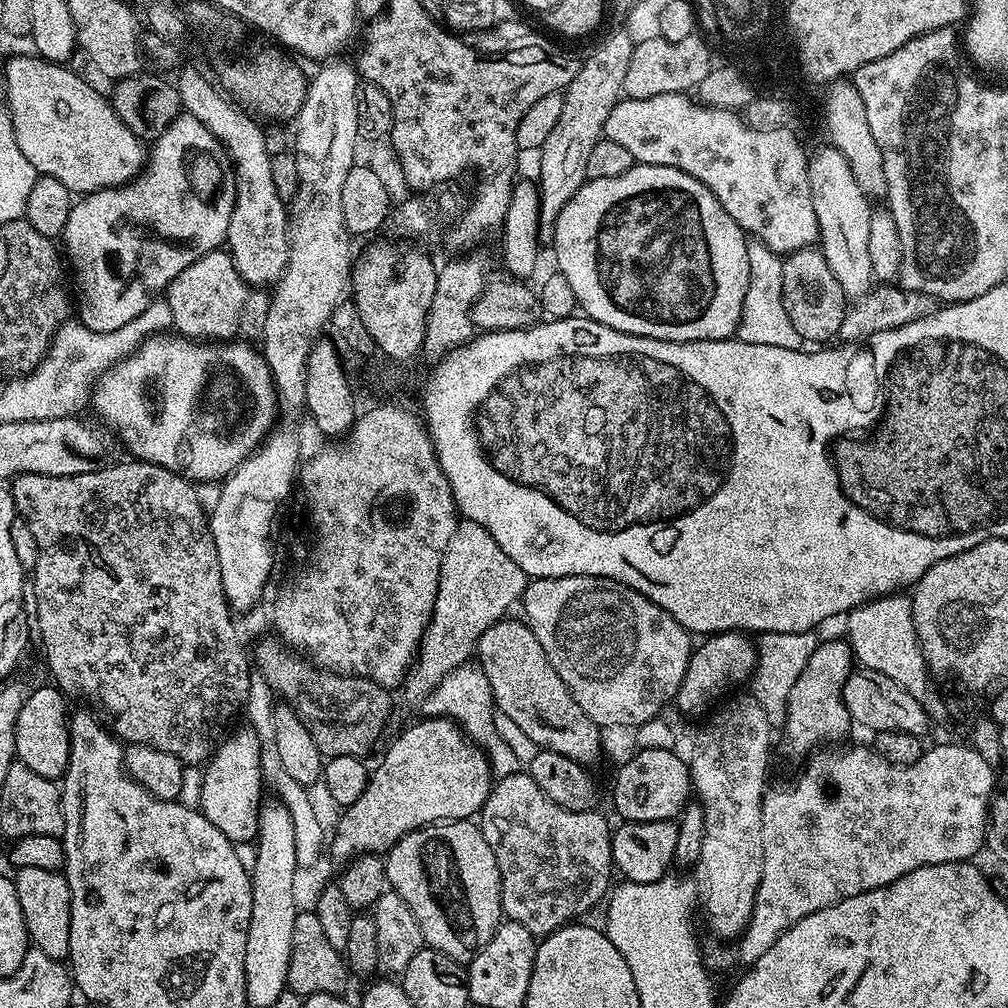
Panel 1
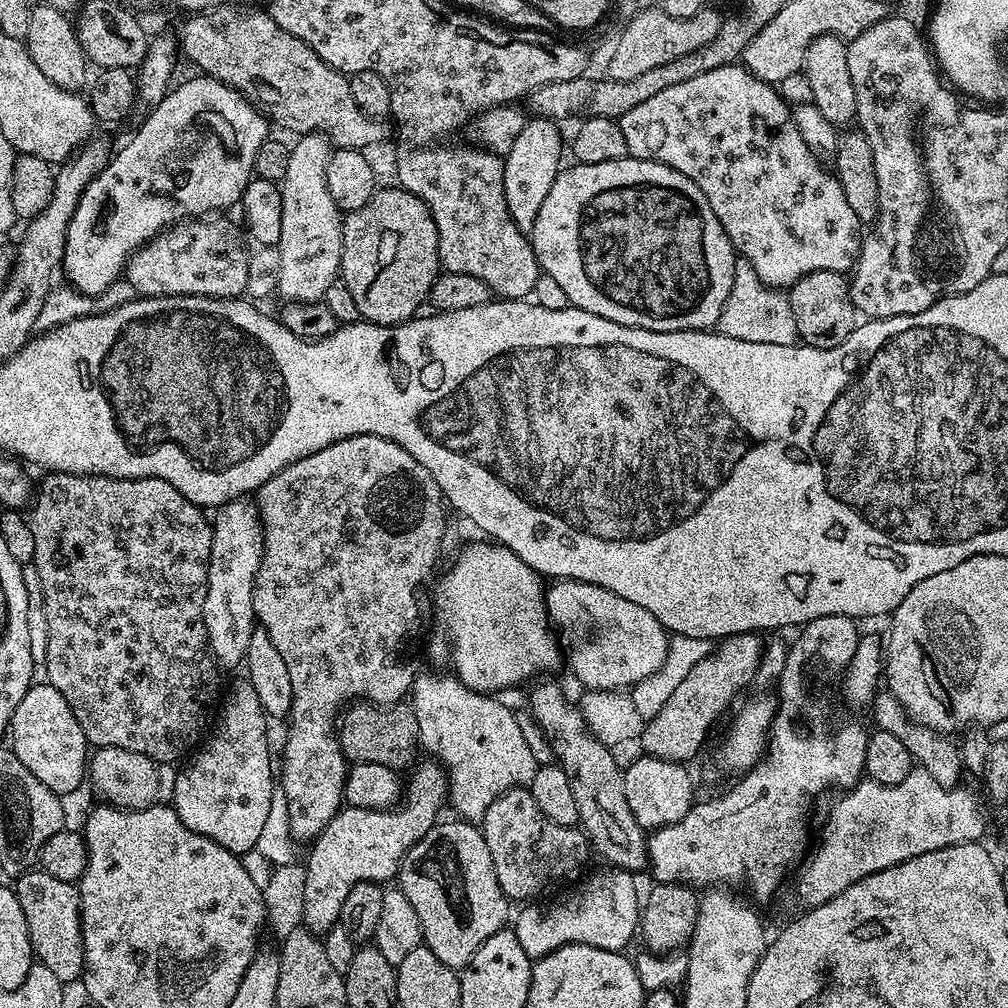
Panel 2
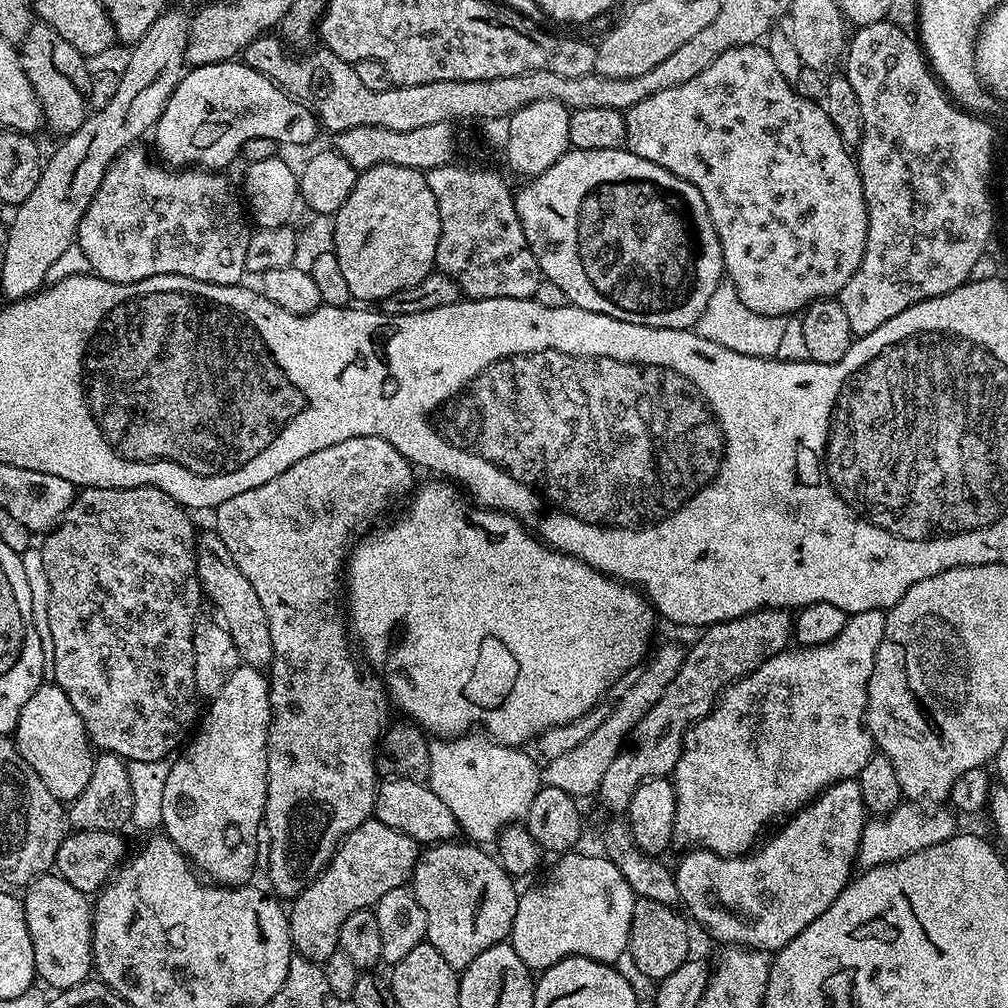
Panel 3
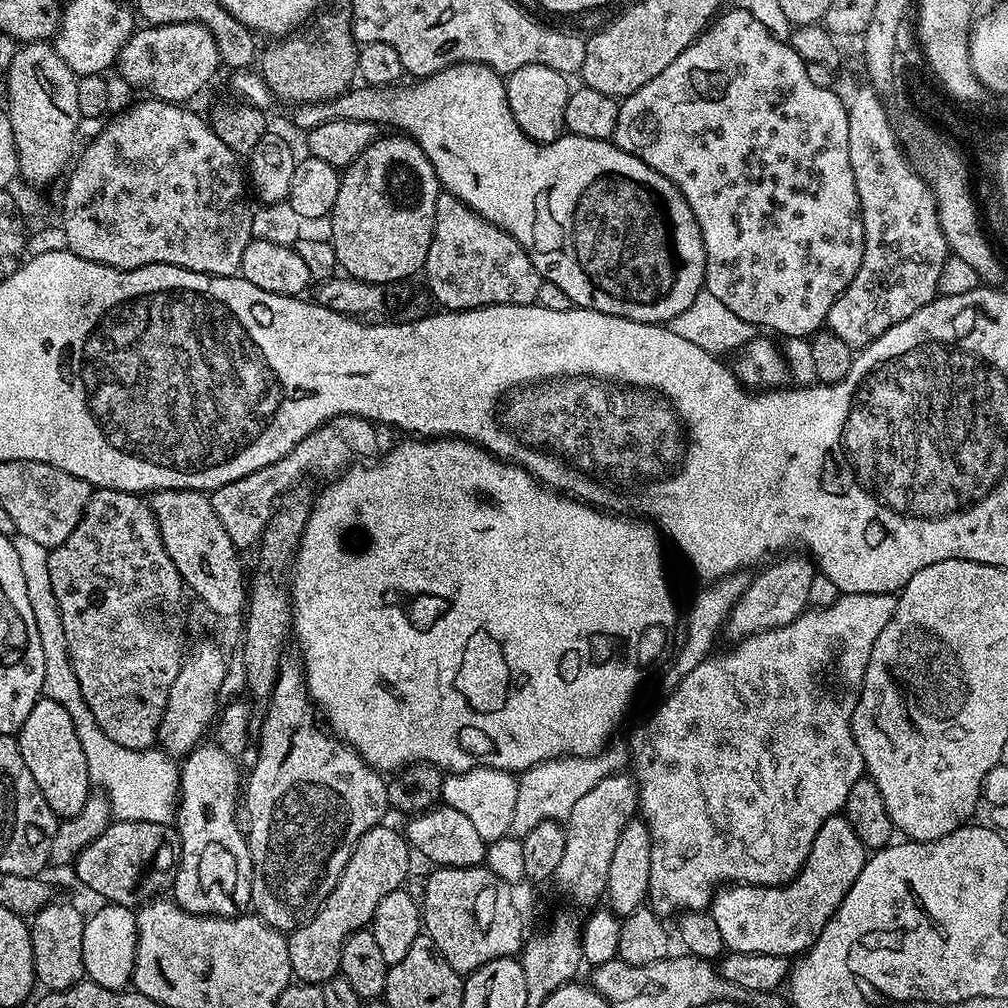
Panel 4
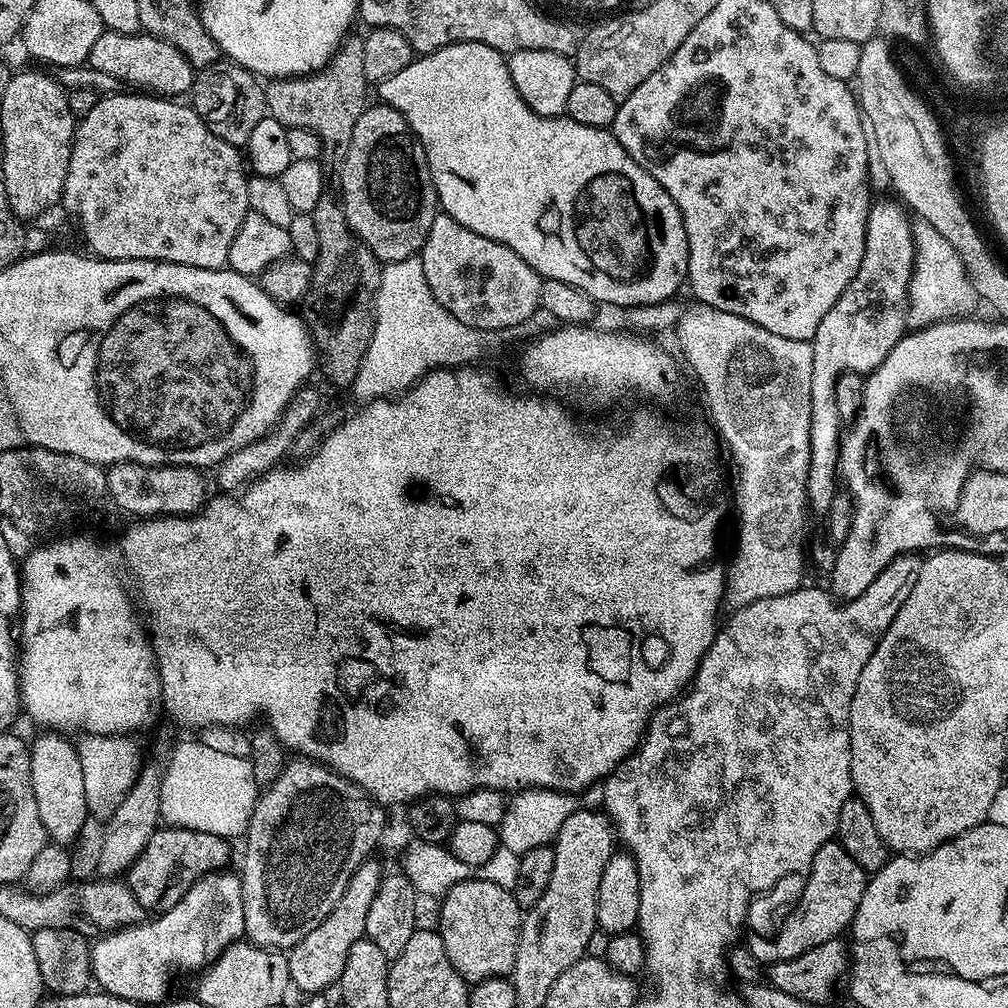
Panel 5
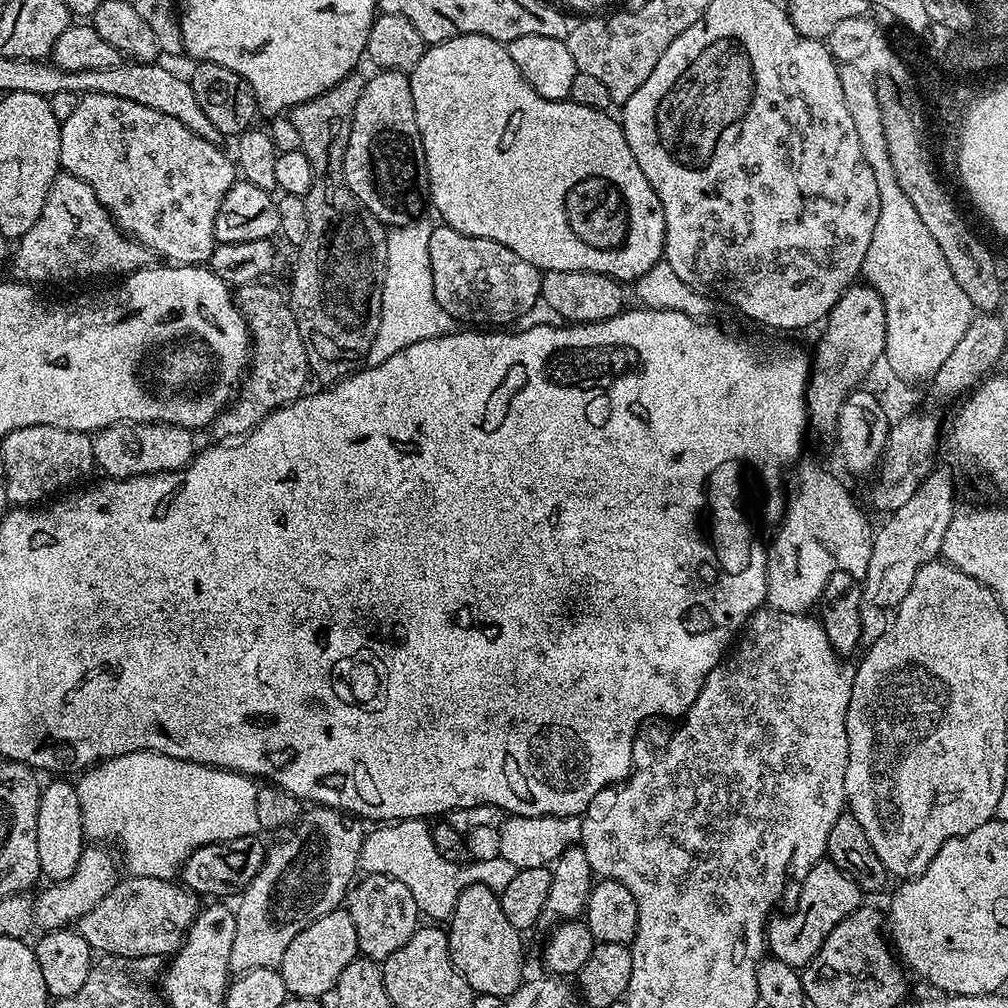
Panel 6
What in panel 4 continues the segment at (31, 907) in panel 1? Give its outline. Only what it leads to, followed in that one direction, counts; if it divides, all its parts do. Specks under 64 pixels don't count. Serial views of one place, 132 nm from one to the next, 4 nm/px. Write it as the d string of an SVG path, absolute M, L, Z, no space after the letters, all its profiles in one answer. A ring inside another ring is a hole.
M60 898L53 899L35 916L31 917L28 933L32 943L32 970L37 981L45 984L45 989L65 992L85 979L82 962L82 930L85 913L80 913L72 904Z

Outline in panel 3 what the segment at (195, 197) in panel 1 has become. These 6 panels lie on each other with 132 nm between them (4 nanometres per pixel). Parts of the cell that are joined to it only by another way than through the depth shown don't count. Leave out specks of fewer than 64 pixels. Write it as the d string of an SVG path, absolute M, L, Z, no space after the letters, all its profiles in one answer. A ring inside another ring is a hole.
M239 59L227 60L206 66L192 66L185 71L184 77L170 94L156 123L154 137L156 136L157 153L155 152L155 155L165 165L176 170L183 170L189 166L224 170L235 156L239 157L243 153L246 142L274 140L280 146L308 144L315 138L316 128L318 129L316 116L301 100L295 100L283 88L279 88L270 77L263 76L249 64Z

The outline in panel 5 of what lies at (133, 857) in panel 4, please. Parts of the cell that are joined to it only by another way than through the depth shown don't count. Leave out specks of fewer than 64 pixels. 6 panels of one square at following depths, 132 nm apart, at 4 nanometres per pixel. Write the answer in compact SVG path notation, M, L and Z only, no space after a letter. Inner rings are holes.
M157 827L156 833L146 842L139 858L132 863L126 873L128 889L138 898L145 913L159 914L168 912L194 886L196 880L206 874L218 872L229 867L232 860L232 848L227 839L214 834L206 834L198 830Z

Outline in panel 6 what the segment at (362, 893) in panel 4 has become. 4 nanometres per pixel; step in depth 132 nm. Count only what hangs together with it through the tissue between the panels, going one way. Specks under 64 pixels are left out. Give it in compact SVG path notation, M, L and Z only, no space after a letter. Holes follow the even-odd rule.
M347 907L335 908L333 912L322 914L322 918L310 922L310 926L306 926L306 930L302 930L302 934L298 934L298 938L294 938L294 942L290 942L290 946L286 946L286 954L282 954L282 962L278 971L282 982L286 982L289 997L324 998L327 992L329 995L335 989L338 974L342 974L342 970L346 970L346 966L350 966L350 962L356 959L359 950L358 934L354 931L354 921L350 919Z

